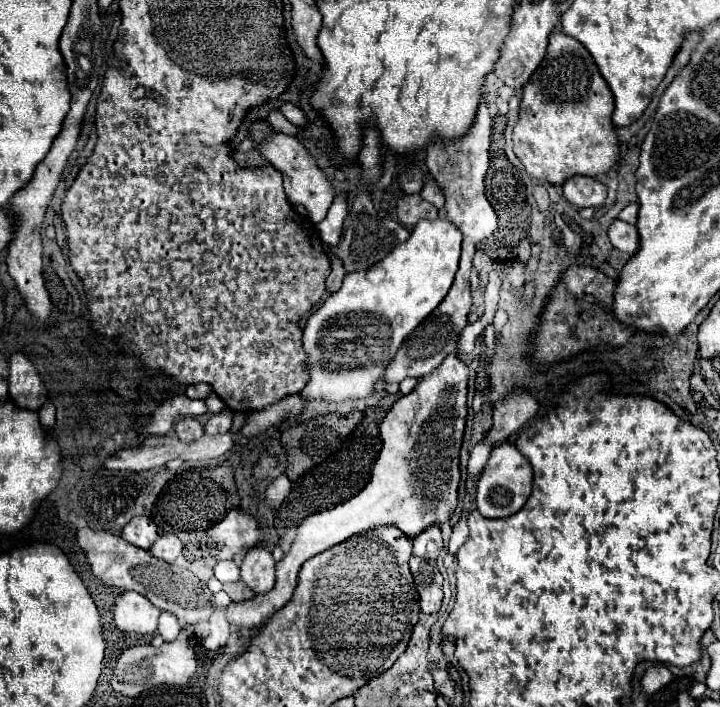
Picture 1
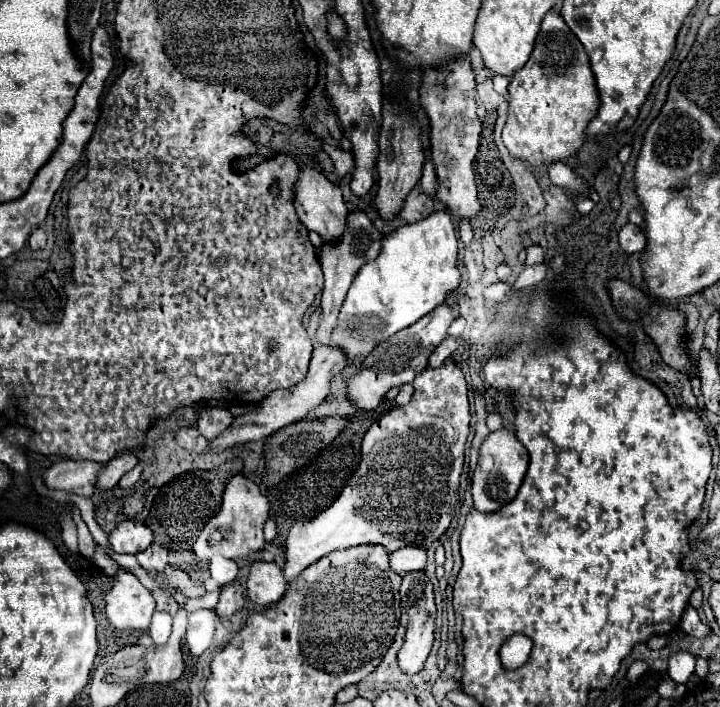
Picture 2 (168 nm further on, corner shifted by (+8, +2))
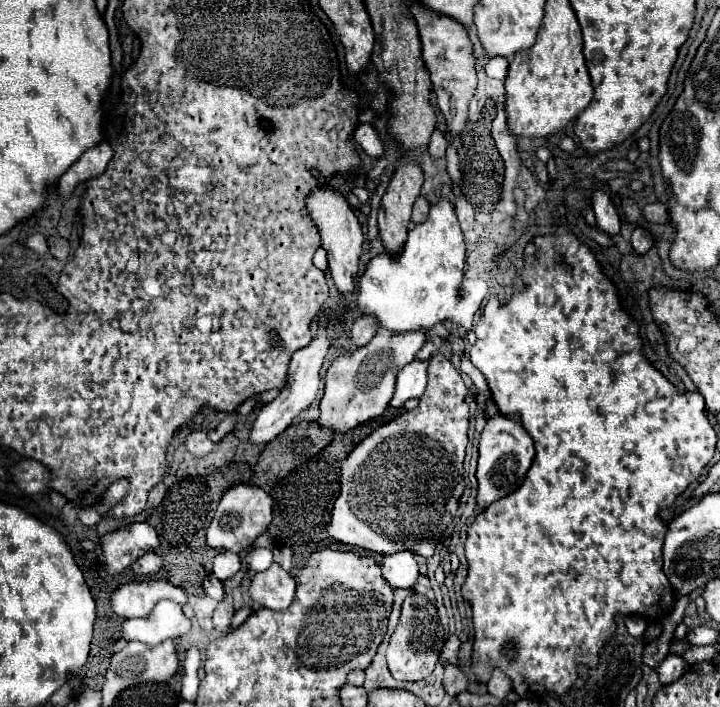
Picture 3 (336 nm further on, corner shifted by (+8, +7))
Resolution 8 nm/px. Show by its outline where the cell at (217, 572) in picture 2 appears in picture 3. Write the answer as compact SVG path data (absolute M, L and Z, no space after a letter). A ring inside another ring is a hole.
M223 552L219 556L213 558L213 574L225 582L227 578L231 578L233 574L237 574L241 570L241 560L235 552Z

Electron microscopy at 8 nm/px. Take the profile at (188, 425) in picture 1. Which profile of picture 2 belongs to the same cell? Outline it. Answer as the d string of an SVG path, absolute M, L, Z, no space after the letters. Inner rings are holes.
M183 427L175 433L175 441L187 449L187 451L193 451L193 453L203 453L207 449L207 439L197 431L197 427Z

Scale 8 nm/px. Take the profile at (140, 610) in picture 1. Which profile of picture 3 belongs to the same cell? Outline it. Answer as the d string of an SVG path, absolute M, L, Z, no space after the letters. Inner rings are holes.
M165 580L127 582L113 594L113 610L121 618L143 618L151 612L159 598L173 598L179 604L187 604L189 598L181 588L171 586Z

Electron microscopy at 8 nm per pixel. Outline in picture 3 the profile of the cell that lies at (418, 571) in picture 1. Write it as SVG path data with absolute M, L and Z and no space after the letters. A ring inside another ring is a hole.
M413 592L409 598L405 598L399 624L397 624L395 632L391 634L389 648L387 648L387 666L395 680L419 682L419 680L425 680L433 672L435 664L439 662L441 648L445 644L443 628L439 628L437 622L439 622L437 612L427 598L423 598L417 592Z

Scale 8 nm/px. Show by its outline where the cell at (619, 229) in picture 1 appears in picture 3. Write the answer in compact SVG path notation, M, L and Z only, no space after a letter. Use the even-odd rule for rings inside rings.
M635 228L633 236L631 236L631 244L637 254L645 254L653 246L653 238L645 228Z

